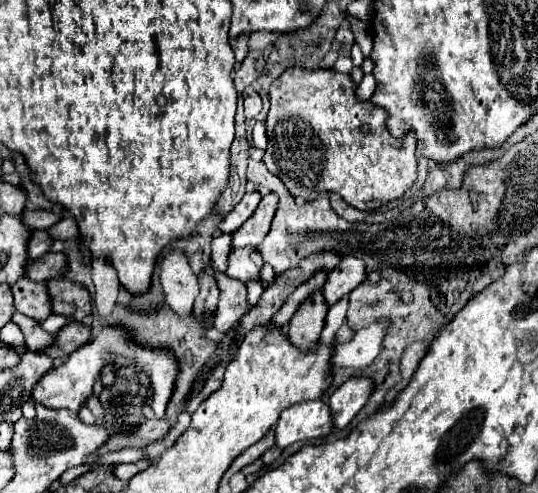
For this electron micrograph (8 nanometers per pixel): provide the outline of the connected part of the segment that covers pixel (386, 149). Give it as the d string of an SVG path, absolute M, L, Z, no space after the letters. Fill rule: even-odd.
M288 68L270 86L270 112L266 118L268 148L264 162L270 172L280 176L294 198L306 202L314 200L320 192L336 192L350 206L358 210L376 210L390 200L404 196L416 180L416 138L410 132L406 138L396 140L386 130L386 112L372 102L360 102L354 94L356 86L348 74L332 70L302 70Z

